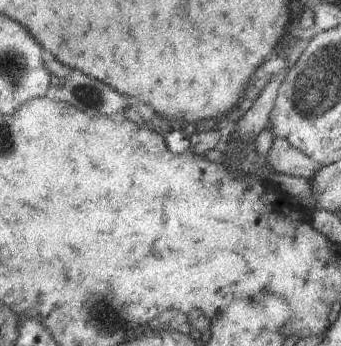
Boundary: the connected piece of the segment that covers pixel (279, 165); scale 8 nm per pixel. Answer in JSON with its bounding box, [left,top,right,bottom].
[266,138,318,181]

